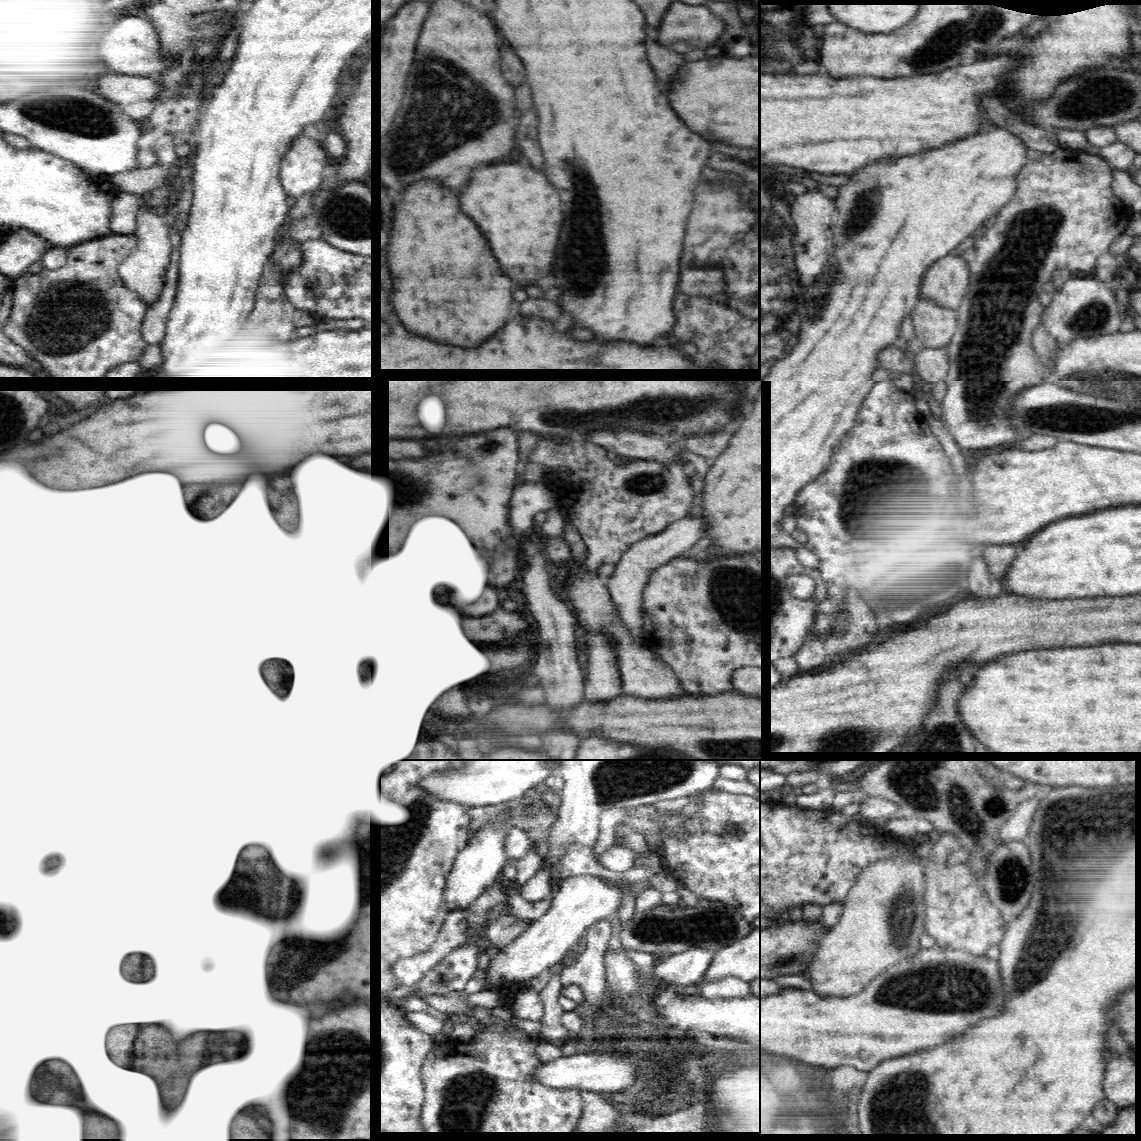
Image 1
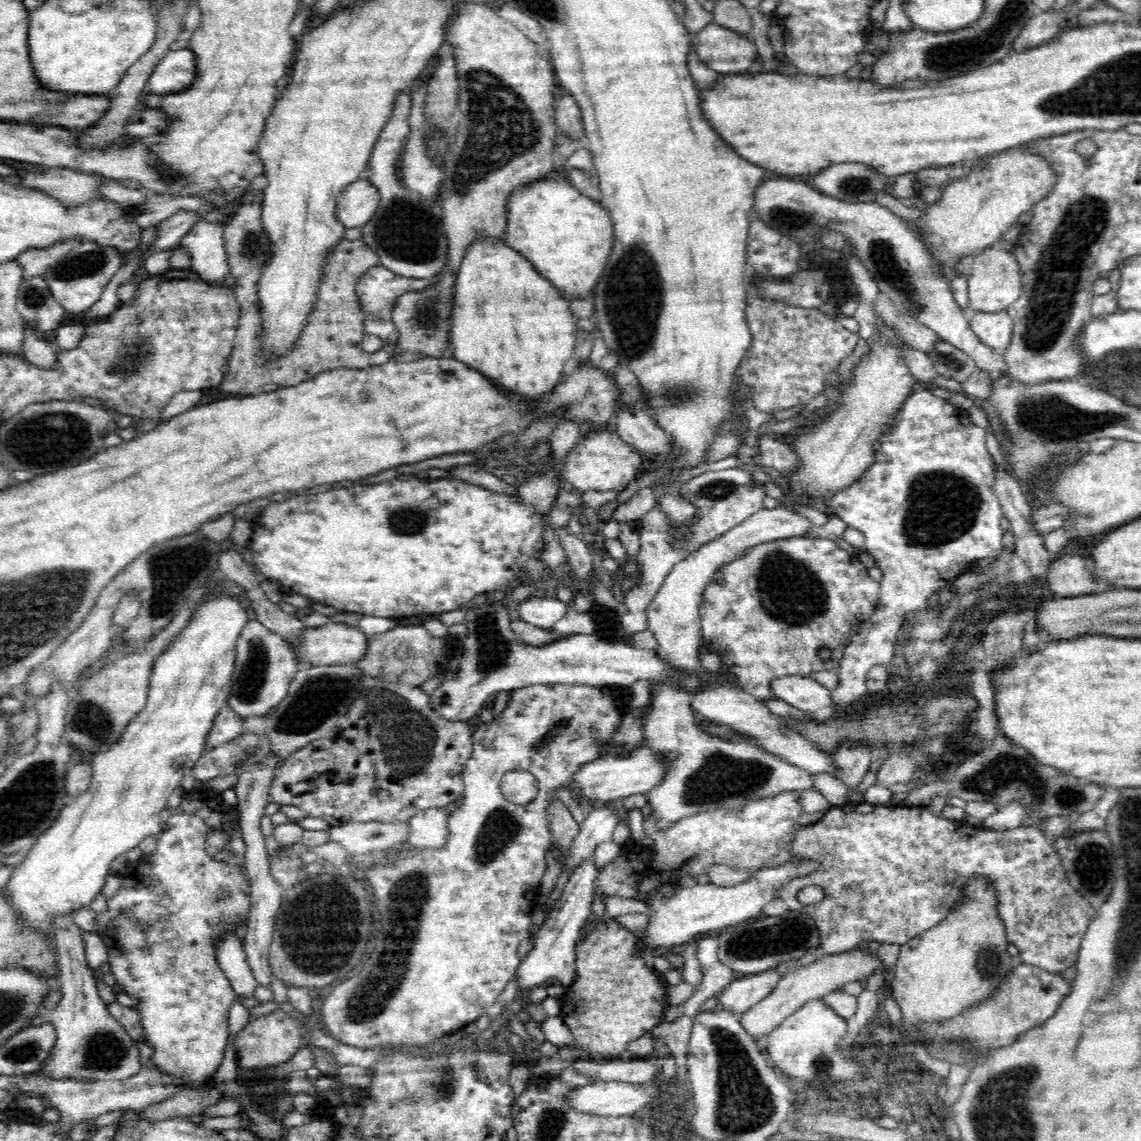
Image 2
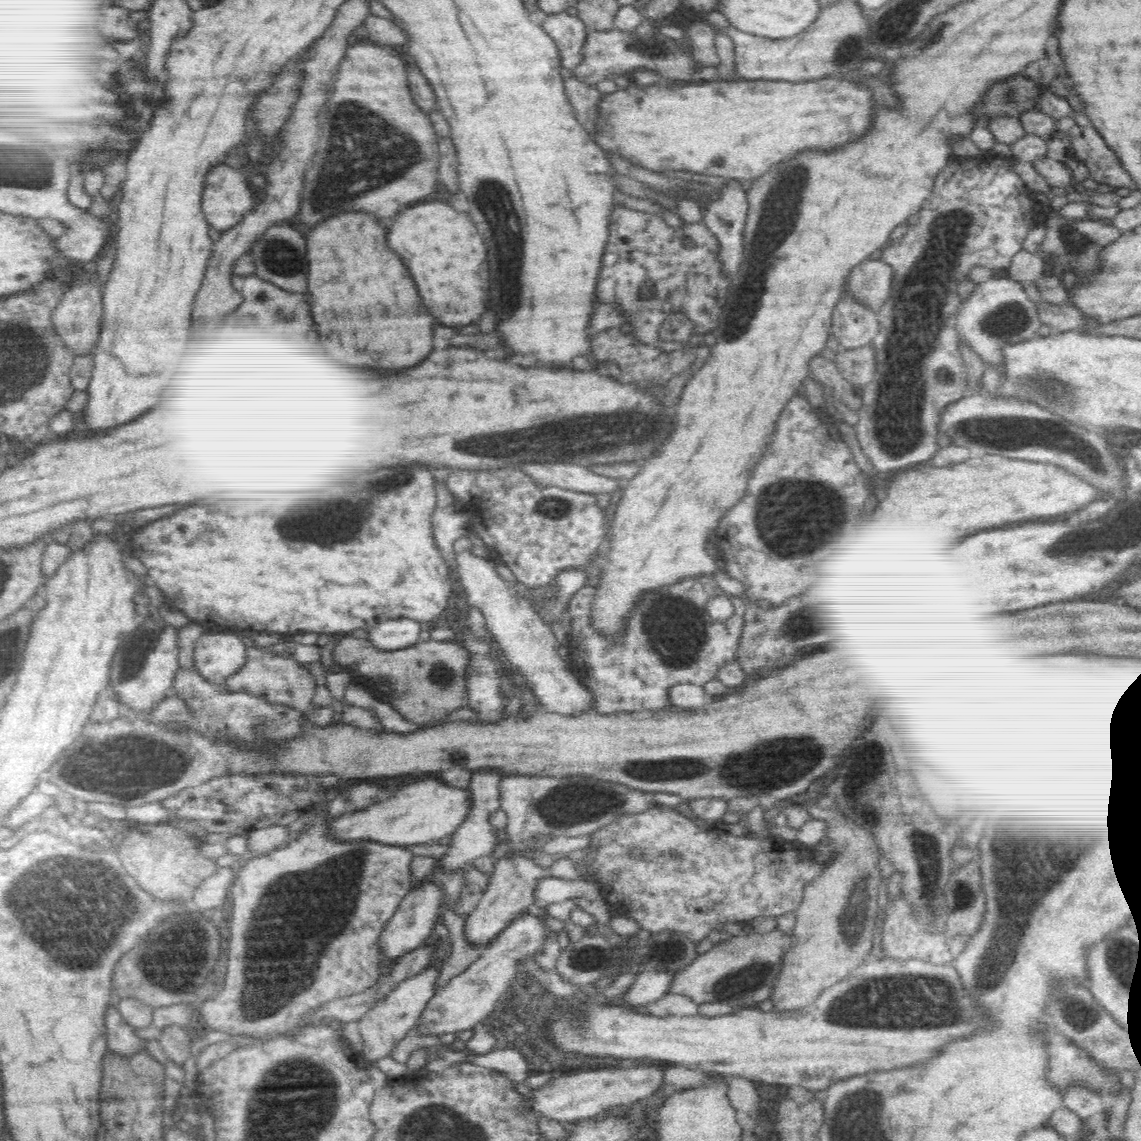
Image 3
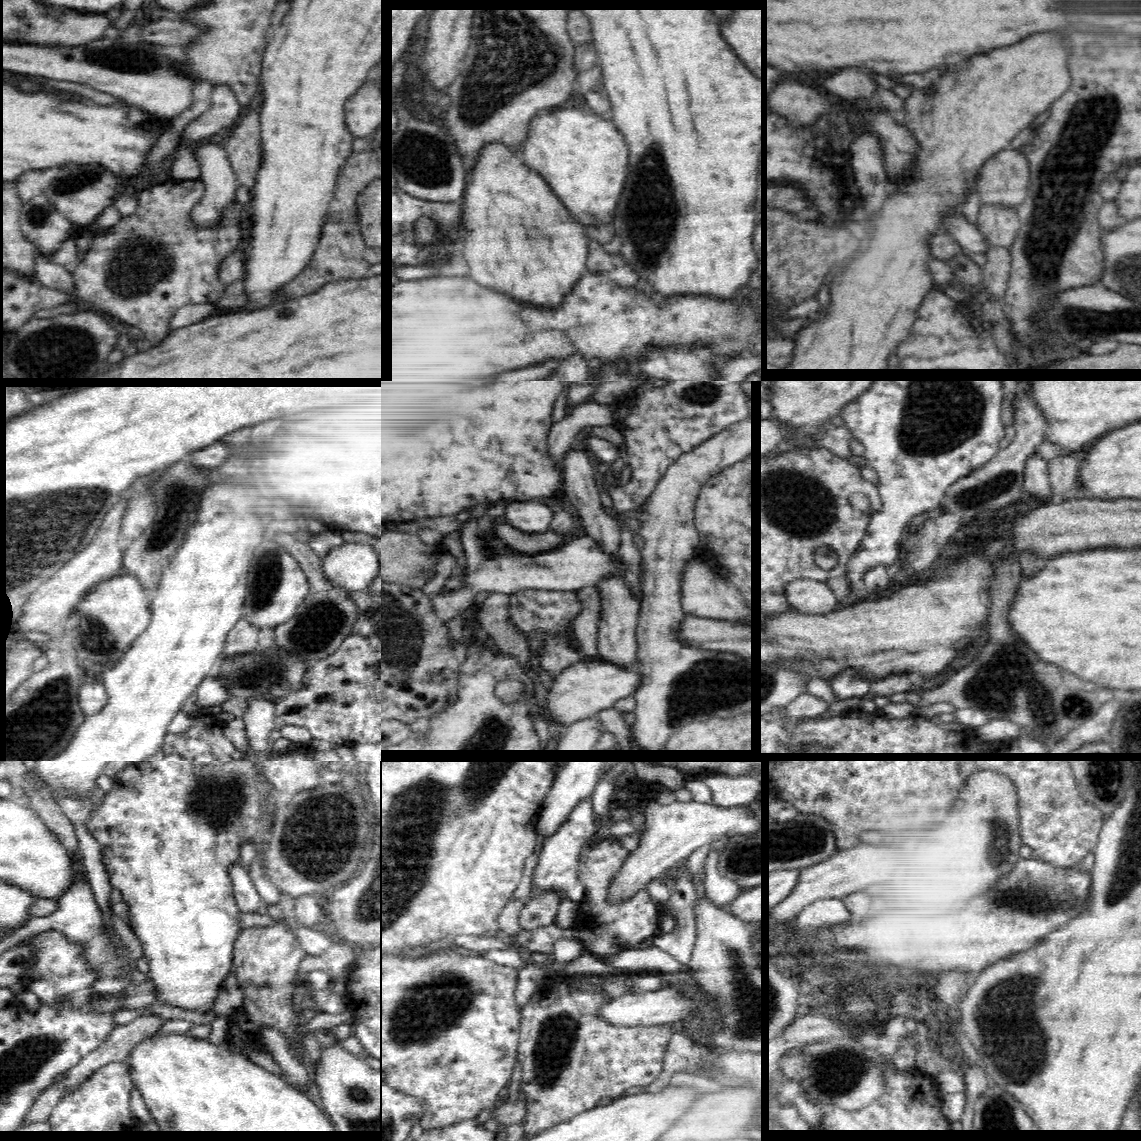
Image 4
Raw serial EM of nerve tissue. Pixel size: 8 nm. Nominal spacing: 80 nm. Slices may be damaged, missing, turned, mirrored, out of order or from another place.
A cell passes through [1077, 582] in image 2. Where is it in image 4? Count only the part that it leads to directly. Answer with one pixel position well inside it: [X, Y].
[1062, 470]

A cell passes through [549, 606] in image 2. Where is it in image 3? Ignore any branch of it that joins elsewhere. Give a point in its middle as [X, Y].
[390, 636]

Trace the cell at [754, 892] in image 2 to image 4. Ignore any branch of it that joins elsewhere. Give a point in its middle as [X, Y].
[674, 832]

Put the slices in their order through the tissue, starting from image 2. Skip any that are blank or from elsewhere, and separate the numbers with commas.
2, 4, 1, 3

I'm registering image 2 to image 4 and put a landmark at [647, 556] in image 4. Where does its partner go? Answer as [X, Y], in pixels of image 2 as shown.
[653, 654]

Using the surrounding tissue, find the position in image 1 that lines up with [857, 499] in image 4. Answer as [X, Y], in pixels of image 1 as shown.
[800, 582]

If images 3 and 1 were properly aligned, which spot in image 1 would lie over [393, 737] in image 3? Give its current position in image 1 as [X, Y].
[464, 706]

